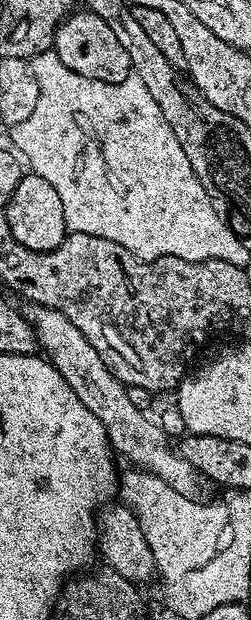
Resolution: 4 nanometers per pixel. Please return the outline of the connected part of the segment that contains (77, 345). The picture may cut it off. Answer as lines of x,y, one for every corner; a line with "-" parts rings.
28,303
23,312
26,321
34,329
39,350
48,362
56,366
58,373
62,373
70,389
74,389
78,401
82,401
82,405
86,405
86,409
90,409
90,413
94,413
94,417
102,421
108,441
117,456
125,455
132,462
133,468
157,475
187,499
200,501
211,496
208,494
214,491
214,484
202,473
198,473
198,469
194,469
194,465
190,465
186,457
180,455
173,440
160,428
155,418
147,419
149,416
140,411
138,405
131,403
128,388
106,369
102,357
98,357
98,349
94,349
94,345
90,345
90,341
82,337
78,325
58,313
58,309
37,303

